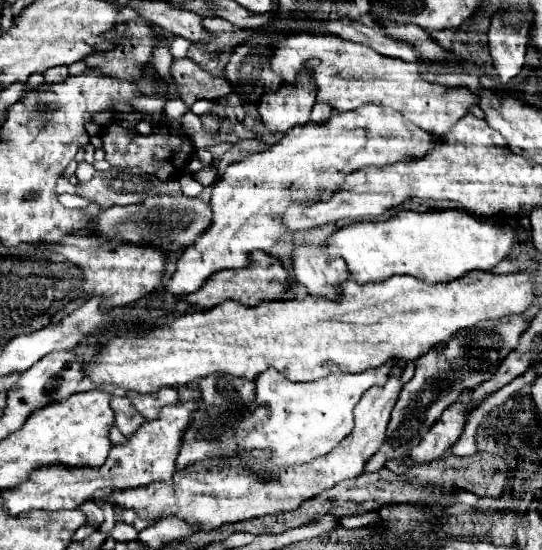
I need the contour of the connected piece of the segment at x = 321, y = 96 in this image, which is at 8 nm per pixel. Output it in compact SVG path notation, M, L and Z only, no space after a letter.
M285 35L280 43L276 43L272 69L280 73L282 81L292 83L294 75L302 69L302 63L308 59L320 59L320 63L314 67L318 101L328 103L336 111L358 109L366 103L392 107L416 127L424 131L434 131L436 135L444 135L448 127L452 127L462 115L470 111L470 105L462 103L462 87L438 87L438 83L428 83L420 79L416 63L404 63L400 59L384 57L366 45L352 43L334 35Z

